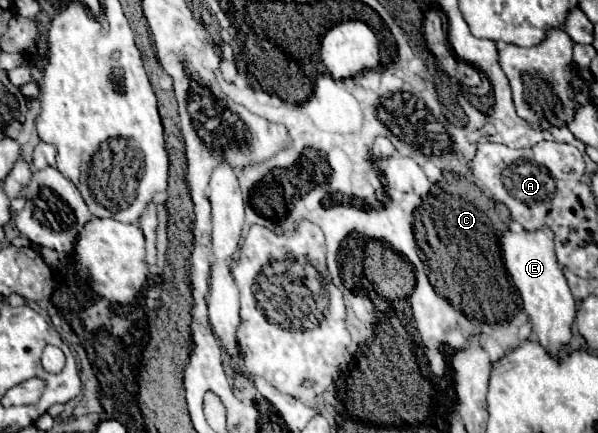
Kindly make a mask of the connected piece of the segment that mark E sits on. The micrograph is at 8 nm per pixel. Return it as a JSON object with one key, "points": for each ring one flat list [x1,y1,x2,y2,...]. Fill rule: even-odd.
{"points":[[551,227,537,231,505,231,501,237,505,267,521,293,523,309,533,325,533,339,537,339,549,353,557,355,563,345,571,341,571,323,575,319,575,299,567,287,565,275,559,269,555,255,555,235]]}

